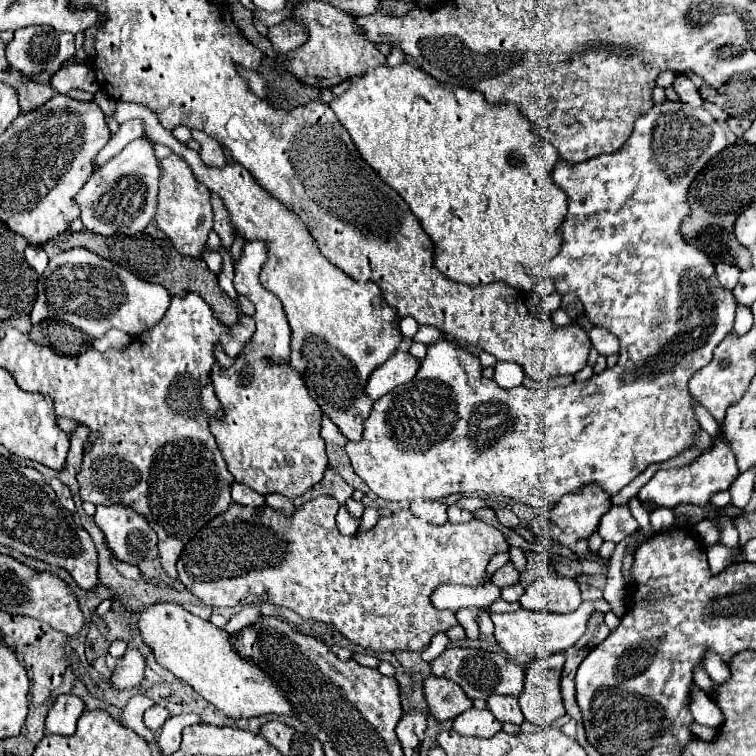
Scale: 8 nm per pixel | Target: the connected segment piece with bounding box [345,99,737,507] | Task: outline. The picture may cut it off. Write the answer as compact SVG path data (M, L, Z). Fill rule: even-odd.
M667 99L667 101L663 101L663 103L655 103L647 113L643 113L643 115L635 121L629 139L625 141L625 145L623 145L619 151L615 151L615 153L611 153L611 155L599 155L599 157L593 157L593 159L587 159L587 161L581 161L581 163L567 163L567 161L563 161L563 159L557 161L557 167L553 169L553 177L555 177L555 183L569 195L569 213L567 213L567 219L565 219L565 223L563 223L563 247L561 247L559 255L555 255L555 257L551 259L551 263L549 263L549 267L547 267L547 275L555 281L557 291L559 291L561 295L563 295L563 293L573 293L573 295L577 295L577 297L581 299L583 311L585 311L587 319L589 319L593 325L607 327L607 331L611 331L613 335L617 335L617 339L619 339L619 343L621 343L621 351L619 351L619 361L617 361L617 365L611 367L611 369L607 369L607 371L603 371L601 375L593 375L589 381L583 381L583 383L573 381L573 383L569 383L567 387L527 389L527 387L519 385L519 387L513 387L513 389L501 389L501 387L497 387L497 383L495 383L493 379L485 379L485 377L481 375L481 365L479 365L479 359L477 359L477 357L469 355L469 353L463 351L463 349L457 349L451 341L433 343L433 347L427 349L427 357L425 357L425 361L421 363L417 375L411 379L411 383L403 383L403 385L395 387L391 393L383 395L381 399L377 399L377 401L373 403L373 409L371 409L369 417L363 421L363 425L365 425L365 429L363 429L363 439L357 441L357 443L353 443L353 441L345 443L345 453L347 453L349 459L351 459L353 471L369 485L369 489L371 489L377 497L387 499L387 501L403 501L403 499L413 501L413 499L439 499L439 497L447 497L447 495L453 495L453 493L461 493L461 495L473 495L473 493L477 493L477 495L505 495L505 497L513 497L513 499L517 499L517 501L521 501L521 503L527 503L527 505L531 505L531 507L545 507L545 505L555 505L563 495L567 495L567 493L577 493L577 491L585 489L585 487L591 485L591 483L597 483L607 495L615 495L615 493L619 493L625 485L629 485L641 471L645 471L651 463L661 463L661 461L667 461L667 459L671 459L671 457L677 457L677 455L681 455L685 449L689 449L689 447L695 445L695 435L701 431L701 425L699 425L699 421L695 419L693 397L691 397L691 393L689 393L689 389L687 389L687 383L689 383L689 379L691 379L699 369L703 369L703 367L713 359L713 349L715 349L715 347L725 339L725 335L733 329L735 307L737 307L737 305L735 305L735 299L733 299L733 295L731 295L731 291L725 291L725 289L717 283L717 279L715 279L715 267L713 267L711 259L709 259L705 253L699 253L697 247L689 247L687 241L685 241L683 235L681 235L681 223L683 223L683 219L689 217L689 213L691 213L691 211L689 211L687 193L689 193L689 187L691 187L691 183L693 183L693 175L701 173L701 171L705 169L705 165L711 161L711 157L717 155L717 143L727 143L727 139L725 139L725 131L717 125L717 121L711 117L711 113L707 113L707 111L701 109L701 107L699 107L699 109L693 109L693 107L689 107L689 105L681 103L681 101L669 101L669 99ZM657 173L669 177L671 181L657 181L657 179L653 179L653 177L657 177Z

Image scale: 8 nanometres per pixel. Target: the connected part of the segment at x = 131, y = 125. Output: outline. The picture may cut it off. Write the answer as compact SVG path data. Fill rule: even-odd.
M131 119L131 121L127 121L127 123L123 123L121 127L119 127L119 131L109 139L109 143L103 147L103 151L99 151L97 155L95 155L95 159L93 159L93 169L99 169L103 163L107 163L113 155L117 155L127 143L131 143L131 141L135 141L135 139L139 139L139 137L143 137L145 135L145 129L143 129L143 123L137 119Z

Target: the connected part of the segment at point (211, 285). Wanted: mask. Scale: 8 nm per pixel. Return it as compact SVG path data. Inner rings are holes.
M79 231L79 233L61 233L59 237L53 239L53 243L57 243L61 251L67 251L73 247L89 249L89 251L97 253L99 257L109 259L109 261L125 267L127 271L135 273L137 277L141 277L149 283L163 285L169 291L169 295L183 297L185 293L199 293L205 299L205 303L211 307L213 315L217 319L221 319L221 323L227 327L233 327L233 323L237 323L237 319L239 319L237 305L225 295L225 291L221 291L217 277L209 271L207 263L203 259L191 259L191 257L179 255L169 241L165 245L165 239L153 239L145 233L133 235L133 237L125 237L125 235L101 237L101 235L95 235L91 231Z

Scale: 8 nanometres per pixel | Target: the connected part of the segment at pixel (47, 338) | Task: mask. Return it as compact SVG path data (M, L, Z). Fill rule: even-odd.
M43 321L29 331L29 339L63 355L79 355L91 347L93 337L65 321Z

